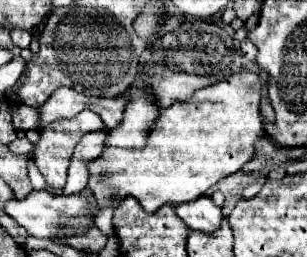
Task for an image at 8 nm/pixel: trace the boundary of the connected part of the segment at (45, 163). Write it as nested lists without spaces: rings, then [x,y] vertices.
[[[84,110],[82,114],[76,114],[74,118],[52,122],[52,124],[48,124],[48,126],[44,126],[40,130],[40,140],[34,144],[32,158],[34,158],[34,164],[38,160],[38,170],[42,172],[44,180],[46,180],[46,184],[50,188],[64,188],[64,184],[66,184],[66,172],[68,172],[68,164],[70,164],[74,146],[80,142],[80,138],[84,134],[100,130],[100,128],[104,128],[102,118],[98,114],[94,114],[94,112],[90,112],[90,110]]]

